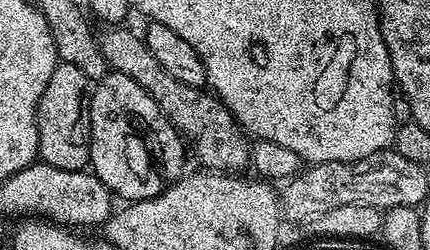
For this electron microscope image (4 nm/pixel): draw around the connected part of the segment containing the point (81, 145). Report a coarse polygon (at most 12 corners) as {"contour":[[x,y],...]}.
{"contour":[[52,70],[38,103],[41,163],[90,162],[92,81]]}

